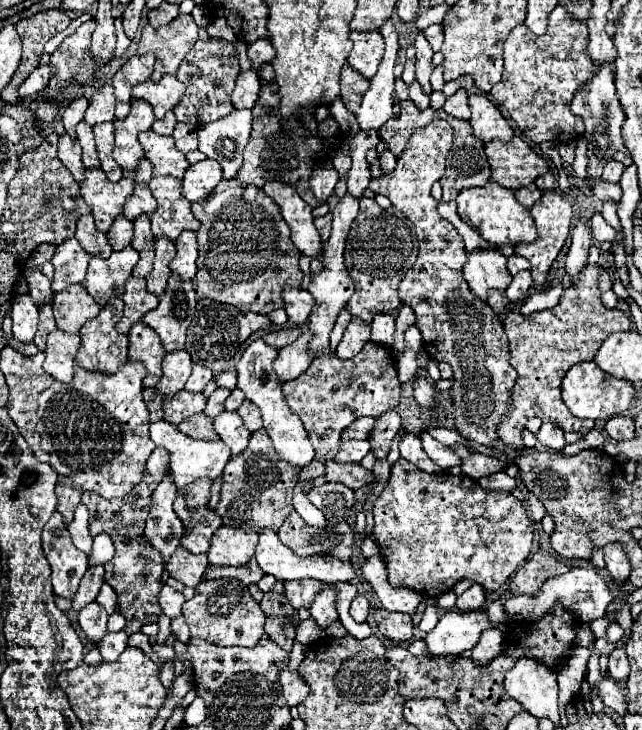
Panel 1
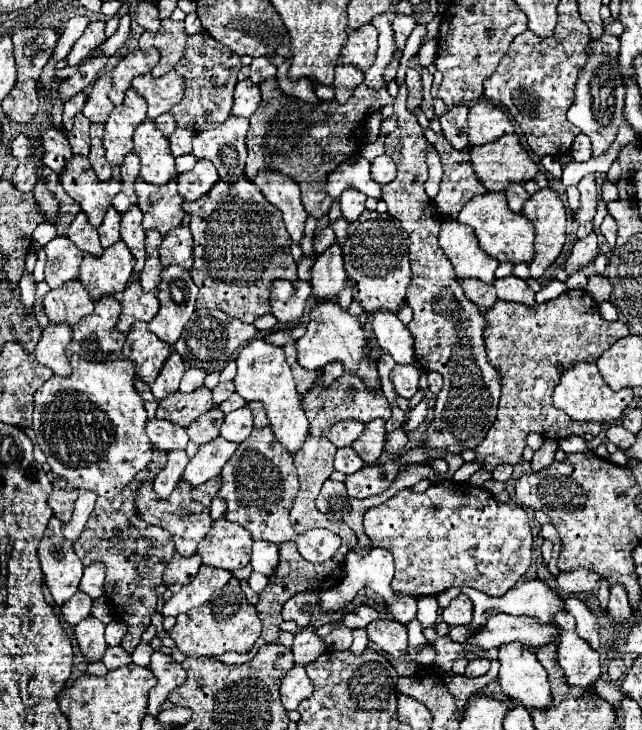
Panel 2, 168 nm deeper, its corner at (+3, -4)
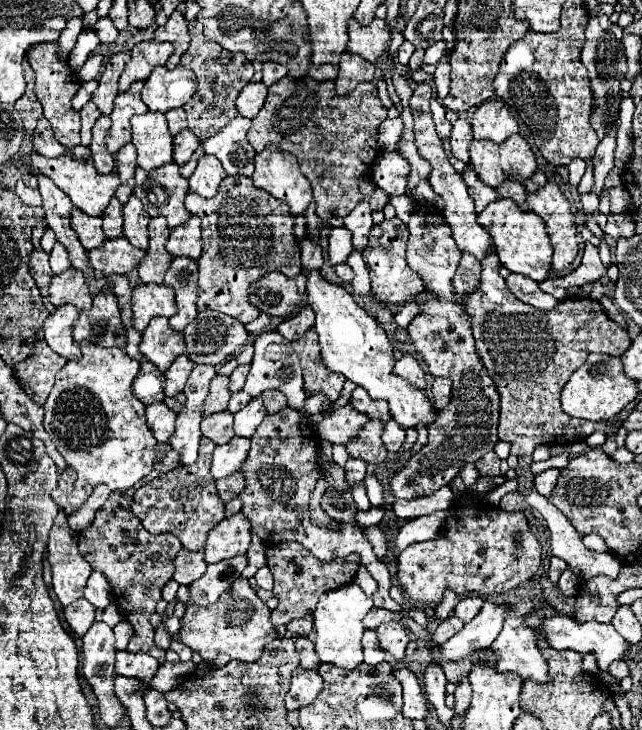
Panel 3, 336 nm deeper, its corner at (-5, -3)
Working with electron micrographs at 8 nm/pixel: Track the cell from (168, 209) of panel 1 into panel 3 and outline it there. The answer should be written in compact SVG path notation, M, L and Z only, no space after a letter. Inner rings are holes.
M176 163L160 167L160 171L136 169L134 195L142 201L144 211L154 219L158 215L166 217L168 227L174 229L190 219L184 207L184 197L188 193L188 179L182 177Z

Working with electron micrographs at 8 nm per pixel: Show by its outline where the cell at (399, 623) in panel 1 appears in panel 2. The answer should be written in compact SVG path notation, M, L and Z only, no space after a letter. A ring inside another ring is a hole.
M374 620L366 626L368 638L386 654L400 656L408 648L408 632L406 626L396 620Z

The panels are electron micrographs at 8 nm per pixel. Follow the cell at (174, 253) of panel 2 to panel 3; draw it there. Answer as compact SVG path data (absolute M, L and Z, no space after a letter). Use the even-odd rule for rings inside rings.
M192 215L184 225L174 227L166 241L166 249L172 257L188 257L196 261L202 253L200 219Z

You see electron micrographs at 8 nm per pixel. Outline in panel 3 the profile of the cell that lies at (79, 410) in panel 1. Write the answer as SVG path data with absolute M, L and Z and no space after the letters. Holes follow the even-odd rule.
M82 343L82 359L68 361L64 369L56 373L56 383L44 403L44 429L56 443L58 453L66 459L66 465L76 471L78 479L86 485L108 485L112 491L126 491L152 471L158 441L154 439L146 423L146 405L132 393L132 381L140 371L140 363L130 359L124 349L102 349L92 343Z

